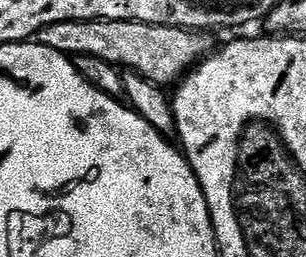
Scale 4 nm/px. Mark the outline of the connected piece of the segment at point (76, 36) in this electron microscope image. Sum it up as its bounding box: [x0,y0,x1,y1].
[36,21,211,87]

